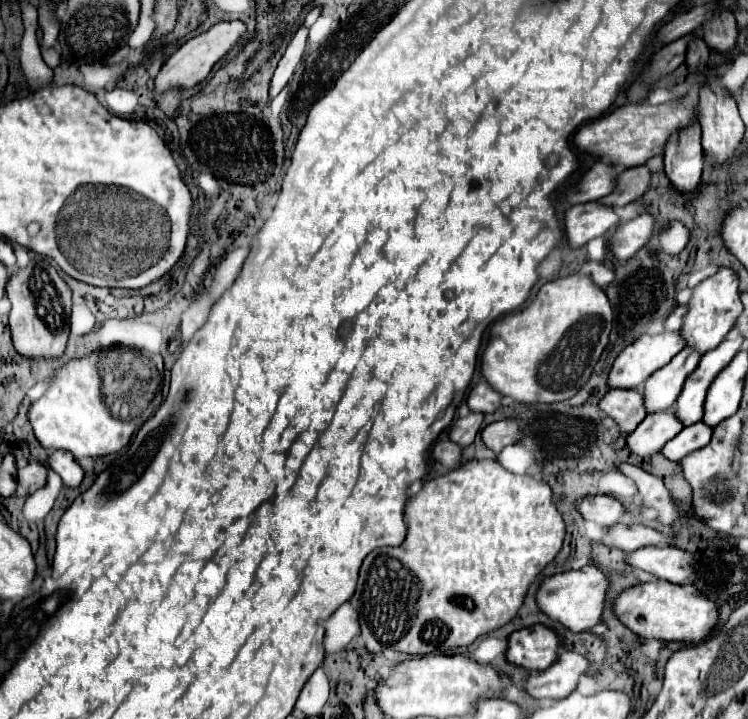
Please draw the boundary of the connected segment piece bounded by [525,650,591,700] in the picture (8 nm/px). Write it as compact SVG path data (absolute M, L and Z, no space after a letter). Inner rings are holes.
M561 650L557 664L539 674L531 674L525 690L533 698L565 698L569 696L583 674L589 672L589 660L573 650Z

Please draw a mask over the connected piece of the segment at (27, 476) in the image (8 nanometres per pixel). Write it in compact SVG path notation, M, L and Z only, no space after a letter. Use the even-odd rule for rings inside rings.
M29 462L17 472L17 484L21 484L29 494L33 494L45 482L47 482L47 468L41 462Z

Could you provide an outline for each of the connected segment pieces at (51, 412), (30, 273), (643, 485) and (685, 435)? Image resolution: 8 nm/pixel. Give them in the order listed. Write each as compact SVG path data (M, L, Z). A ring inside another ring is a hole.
M93 352L89 358L69 360L55 374L53 386L39 400L31 404L29 416L31 416L33 432L37 440L41 442L41 446L47 450L55 450L49 456L51 470L55 470L63 478L65 486L79 488L85 478L85 470L77 464L75 458L85 458L85 456L101 458L101 456L123 450L129 444L133 432L157 410L159 402L161 402L161 396L157 394L157 398L149 404L149 408L139 418L133 418L133 420L121 420L121 418L111 416L109 408L103 404L101 374L97 368L97 352Z
M35 258L31 264L17 274L11 274L7 282L7 298L11 300L9 328L15 350L25 358L59 358L65 352L69 336L69 316L71 316L71 290L57 274L57 270Z
M621 464L619 468L625 476L629 476L637 484L645 506L655 508L659 512L659 520L663 524L673 526L679 520L679 514L681 514L679 506L673 500L673 496L669 496L669 490L665 488L665 484L661 484L661 480L657 480L657 476L645 472L643 468L633 466L633 464Z
M697 422L693 426L683 428L673 440L669 440L669 444L665 444L665 448L661 452L665 454L665 458L679 462L689 452L707 446L711 442L711 438L713 438L713 428L707 426L705 422Z

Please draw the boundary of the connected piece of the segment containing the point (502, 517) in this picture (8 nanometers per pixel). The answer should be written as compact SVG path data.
M495 458L473 460L473 462L463 464L461 468L445 474L445 476L427 480L423 484L421 492L409 498L409 504L405 506L405 518L407 518L405 542L397 548L387 548L387 546L377 548L363 560L363 566L359 572L359 584L357 584L357 590L351 598L351 604L359 612L359 622L361 622L361 630L363 630L361 634L369 636L369 642L371 642L367 646L369 652L379 652L383 648L393 648L393 650L415 654L415 656L425 656L431 652L447 652L457 646L469 646L479 636L485 636L491 630L497 630L497 628L509 624L517 616L519 608L523 606L529 586L535 582L539 572L549 562L555 560L555 556L561 552L561 546L565 540L565 522L563 522L557 506L553 504L553 492L551 492L549 484L545 484L543 480L537 480L533 476L517 476L513 472L507 472Z

